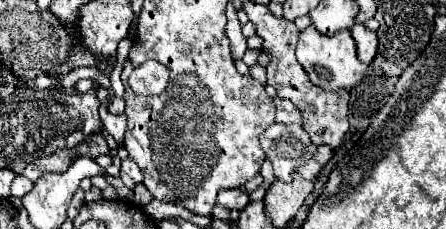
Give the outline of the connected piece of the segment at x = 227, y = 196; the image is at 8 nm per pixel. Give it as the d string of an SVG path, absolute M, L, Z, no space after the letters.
M232 188L232 190L220 190L216 204L222 204L226 208L236 208L242 210L248 204L248 192L242 188Z

